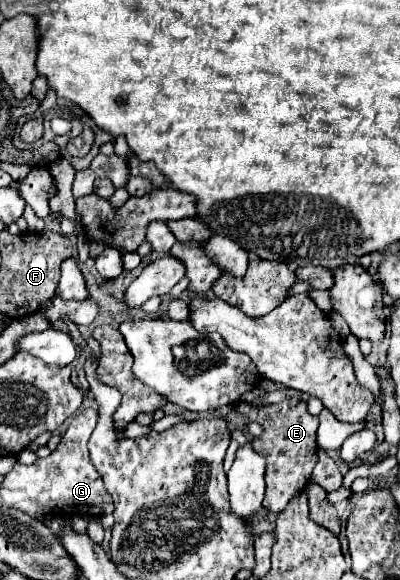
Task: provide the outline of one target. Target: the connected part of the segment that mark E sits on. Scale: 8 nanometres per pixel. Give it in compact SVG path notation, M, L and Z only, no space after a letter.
M293 396L279 404L265 404L261 408L251 408L249 404L237 404L237 410L265 428L261 438L253 440L253 448L267 460L265 508L269 512L279 514L281 510L285 510L287 502L295 498L295 494L303 492L305 484L311 478L313 466L317 464L317 450L319 450L317 424L319 422L315 416L307 412L307 402L301 396Z

